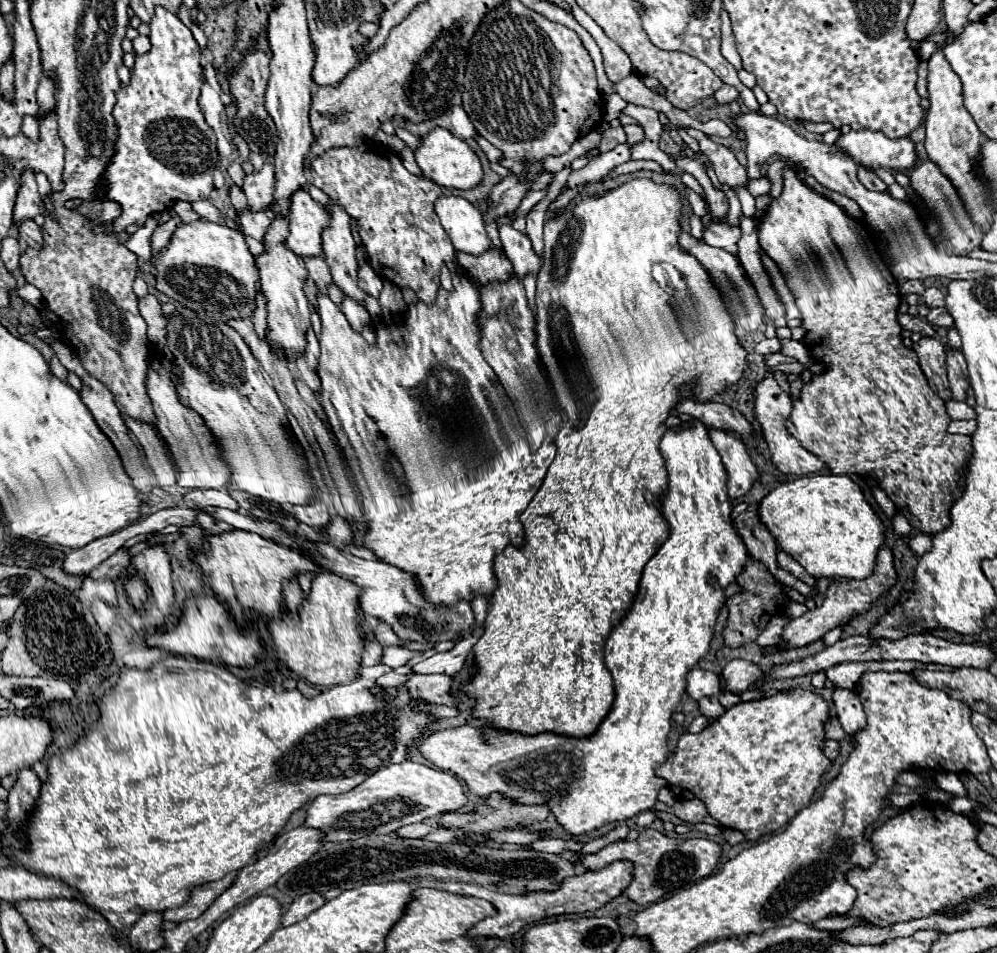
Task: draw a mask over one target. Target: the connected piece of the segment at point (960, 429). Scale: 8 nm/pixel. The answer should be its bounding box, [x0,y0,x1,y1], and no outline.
[949,421,977,435]

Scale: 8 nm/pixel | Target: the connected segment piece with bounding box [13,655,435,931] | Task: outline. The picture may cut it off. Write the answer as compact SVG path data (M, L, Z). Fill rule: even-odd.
M169 655L163 661L151 665L149 669L129 669L119 675L115 689L111 689L101 701L101 719L93 729L95 733L87 733L73 749L51 757L49 761L49 779L41 787L39 805L29 813L27 819L27 851L15 851L17 863L25 869L41 875L51 875L63 879L71 887L81 893L81 901L89 907L101 911L101 915L117 929L127 931L143 913L147 911L165 911L171 907L179 907L189 899L189 891L199 885L207 885L211 881L221 879L229 871L239 871L245 865L257 861L255 851L263 851L263 845L269 845L279 833L293 811L301 809L317 795L337 795L347 793L361 785L371 773L383 769L393 763L403 763L407 759L407 749L413 739L419 739L423 731L435 721L435 717L425 711L413 711L413 703L423 703L413 699L407 689L395 687L389 695L369 697L375 687L373 677L381 677L391 671L390 667L381 663L375 667L361 667L361 679L353 683L343 683L319 691L315 697L305 697L299 689L275 689L275 685L251 685L239 677L235 677L227 667L217 663L199 661L195 657Z

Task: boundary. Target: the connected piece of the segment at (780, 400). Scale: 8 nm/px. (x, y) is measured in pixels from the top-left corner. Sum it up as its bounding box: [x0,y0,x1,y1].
[755,377,825,475]

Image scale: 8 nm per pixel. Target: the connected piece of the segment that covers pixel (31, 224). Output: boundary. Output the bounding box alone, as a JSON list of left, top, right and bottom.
[17,221,43,249]

